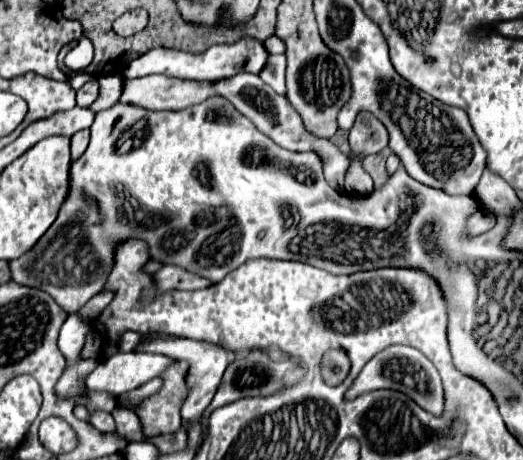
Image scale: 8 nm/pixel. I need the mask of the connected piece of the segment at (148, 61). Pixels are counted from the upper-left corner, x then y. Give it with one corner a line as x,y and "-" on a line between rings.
244,36
236,40
234,44
214,44
202,54
188,54
180,50
168,50
168,48
154,48
140,58
134,58
126,70
122,72
124,78
142,78
150,74
166,74
166,76
176,76
176,78
188,78
188,80
220,80
234,76
238,72
252,72
260,74
262,68
268,62
268,50
264,44
252,36

